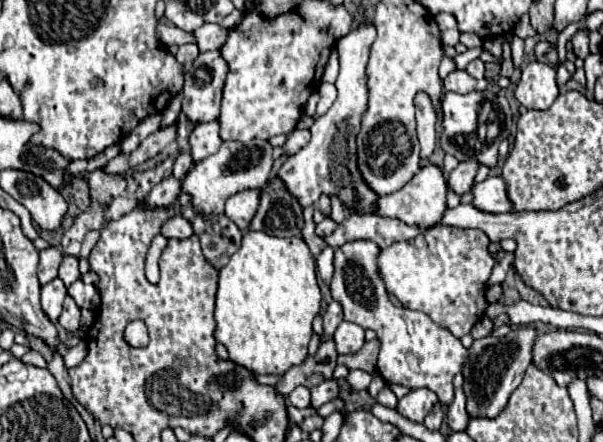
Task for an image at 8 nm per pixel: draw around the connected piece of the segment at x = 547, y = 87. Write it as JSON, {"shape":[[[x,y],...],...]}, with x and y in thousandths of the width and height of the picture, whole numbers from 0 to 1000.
{"shape":[[[879,140],[866,154],[866,176],[852,208],[856,226],[869,244],[882,249],[905,249],[925,222],[925,190],[922,190],[922,154],[902,140]]]}

